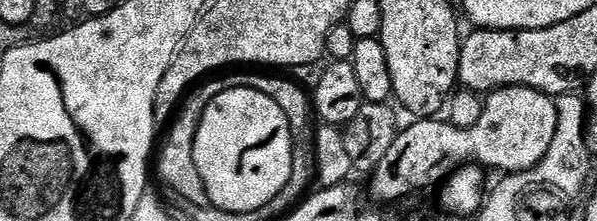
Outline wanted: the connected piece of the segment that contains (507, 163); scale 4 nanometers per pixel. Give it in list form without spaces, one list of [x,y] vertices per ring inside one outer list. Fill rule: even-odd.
[[[523,85],[494,89],[483,101],[483,111],[474,125],[459,128],[446,124],[442,119],[420,118],[409,127],[396,132],[390,143],[384,148],[385,153],[373,169],[371,191],[381,201],[395,201],[407,196],[411,191],[427,186],[434,178],[440,179],[465,164],[477,162],[480,166],[499,169],[501,173],[530,171],[544,157],[553,140],[556,129],[556,107],[554,100],[545,93]]]

